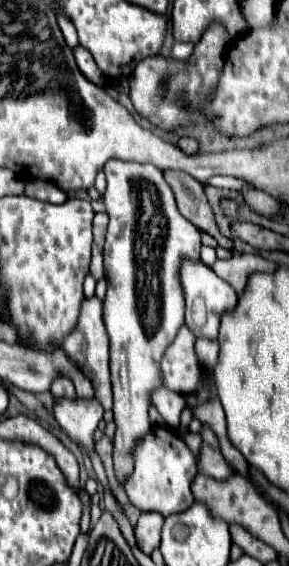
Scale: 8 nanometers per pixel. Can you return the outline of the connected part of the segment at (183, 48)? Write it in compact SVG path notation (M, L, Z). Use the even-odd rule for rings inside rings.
M175 42L169 57L176 60L184 60L190 57L193 52L194 44Z

